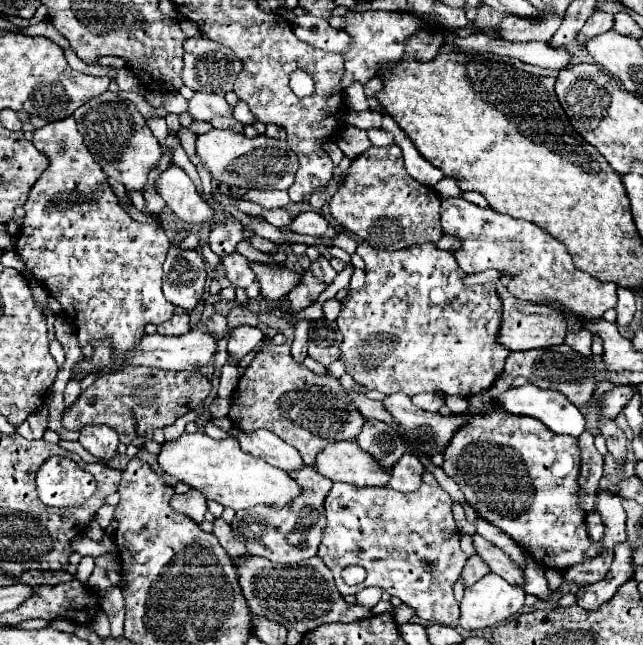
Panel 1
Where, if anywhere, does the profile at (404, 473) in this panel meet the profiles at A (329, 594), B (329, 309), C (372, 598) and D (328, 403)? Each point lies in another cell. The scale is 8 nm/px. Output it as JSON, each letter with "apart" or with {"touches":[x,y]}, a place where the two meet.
{"A":"apart","B":"apart","C":"apart","D":"apart"}

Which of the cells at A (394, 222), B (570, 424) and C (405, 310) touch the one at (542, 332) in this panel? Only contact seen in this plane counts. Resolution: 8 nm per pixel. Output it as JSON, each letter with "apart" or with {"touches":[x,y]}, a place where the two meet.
{"A":"apart","B":"apart","C":{"touches":[500,303]}}

